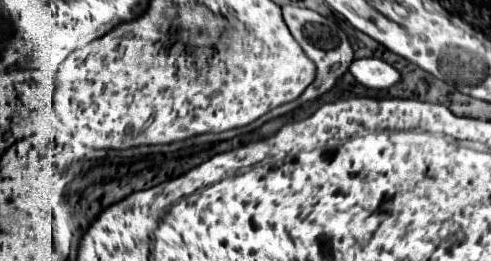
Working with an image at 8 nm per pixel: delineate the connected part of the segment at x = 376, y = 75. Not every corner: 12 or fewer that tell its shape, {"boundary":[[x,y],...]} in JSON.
{"boundary":[[375,57],[355,59],[349,73],[369,89],[389,89],[399,71]]}

